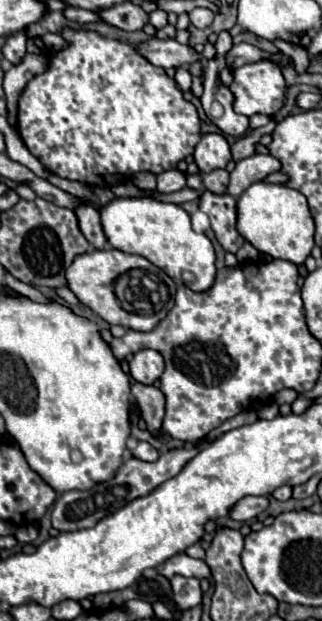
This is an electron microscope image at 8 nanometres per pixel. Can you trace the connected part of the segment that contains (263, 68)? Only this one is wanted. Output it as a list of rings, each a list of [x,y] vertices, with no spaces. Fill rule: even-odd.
[[[254,62],[252,66],[234,70],[230,90],[236,96],[234,110],[238,114],[274,116],[284,104],[286,82],[282,70],[276,70],[272,62]]]

